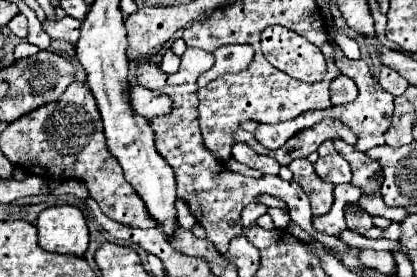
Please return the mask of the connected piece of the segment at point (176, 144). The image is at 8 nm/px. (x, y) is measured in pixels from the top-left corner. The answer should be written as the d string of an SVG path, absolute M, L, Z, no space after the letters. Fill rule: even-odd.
M188 48L182 56L182 64L180 70L176 74L164 74L158 66L150 64L150 62L140 62L138 64L138 84L146 86L150 90L156 92L166 92L172 100L174 100L174 108L170 112L170 116L160 116L158 120L152 120L152 130L156 134L156 148L158 154L172 166L174 176L176 176L176 186L178 186L178 198L182 198L190 212L194 214L194 218L206 228L208 240L214 242L214 246L226 254L228 244L234 236L242 234L242 224L240 224L240 212L246 204L256 202L256 196L266 192L274 198L280 198L290 212L290 218L304 228L306 232L310 232L318 242L334 248L334 250L344 250L346 244L342 240L338 240L336 236L326 236L320 232L314 232L310 228L310 202L304 194L304 190L292 180L286 182L278 176L262 176L258 180L242 176L242 174L234 174L230 172L224 164L218 164L210 152L206 152L206 148L202 148L202 134L200 134L200 124L198 124L198 84L196 78L210 70L214 66L214 56L198 50L198 48Z

